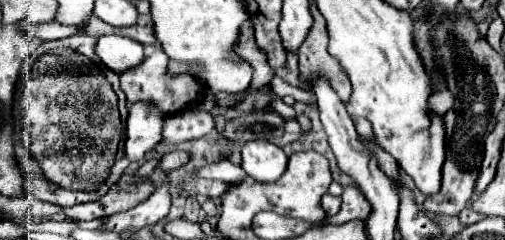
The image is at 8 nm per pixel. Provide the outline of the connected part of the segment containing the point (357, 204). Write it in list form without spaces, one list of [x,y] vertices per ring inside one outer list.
[[[356,186],[344,188],[341,198],[342,208],[340,208],[340,212],[336,216],[328,216],[326,218],[328,222],[342,224],[348,220],[368,220],[372,208],[370,208],[370,202],[362,196],[360,188],[356,188]]]

